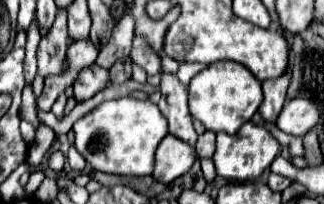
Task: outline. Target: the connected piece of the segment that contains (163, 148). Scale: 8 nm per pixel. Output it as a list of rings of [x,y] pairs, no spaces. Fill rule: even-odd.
[[[167,135],[159,147],[157,147],[157,159],[153,169],[153,179],[159,183],[171,183],[177,177],[185,175],[193,165],[193,149],[183,143],[181,139],[175,139],[173,135]]]

